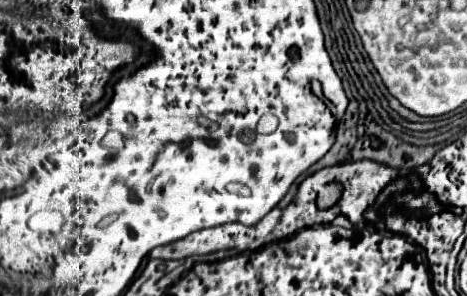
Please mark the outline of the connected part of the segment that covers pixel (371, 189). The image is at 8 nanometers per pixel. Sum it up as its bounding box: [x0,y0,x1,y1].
[333,161,399,215]

